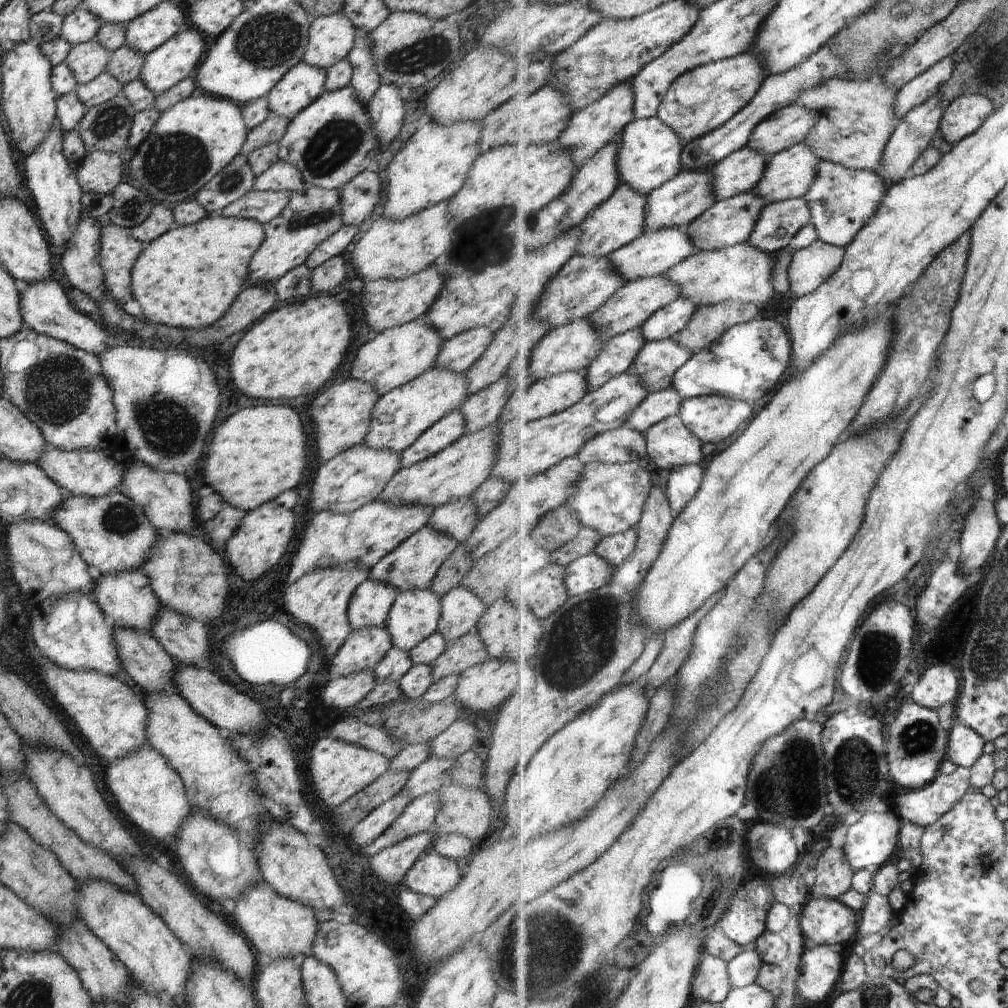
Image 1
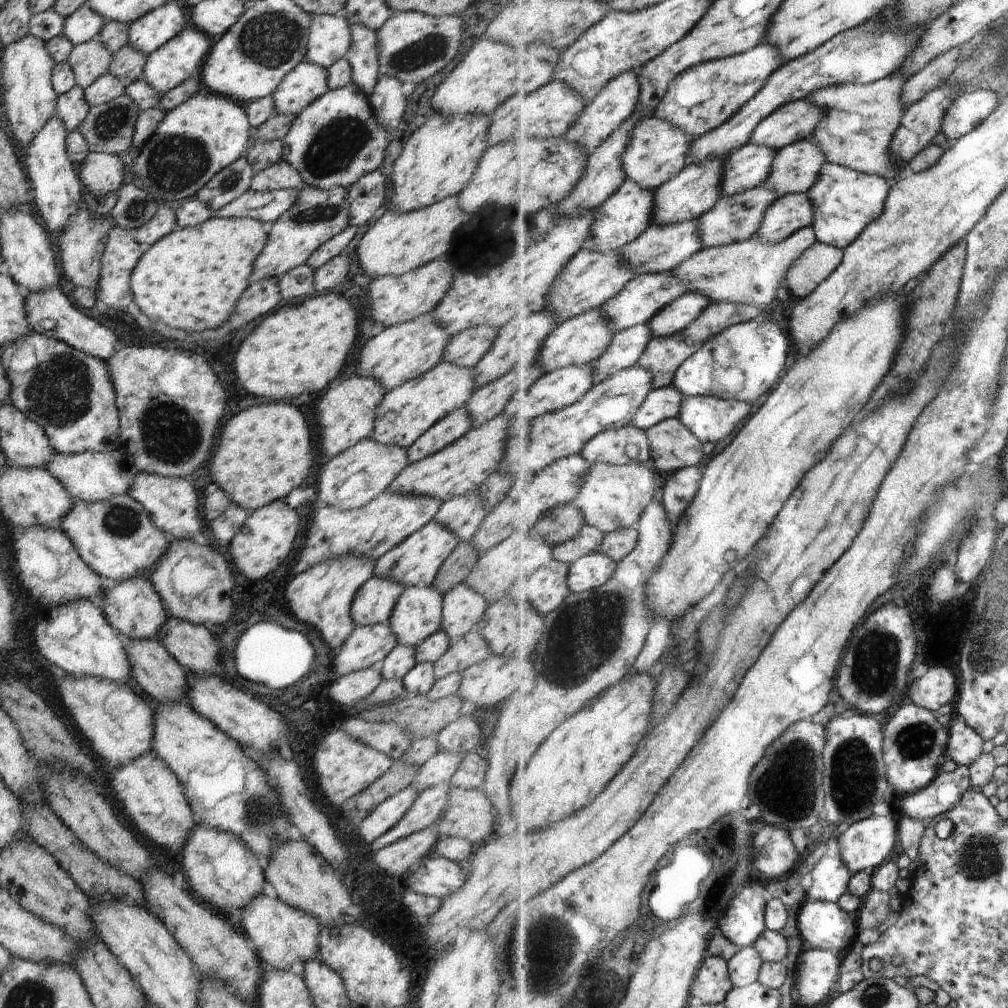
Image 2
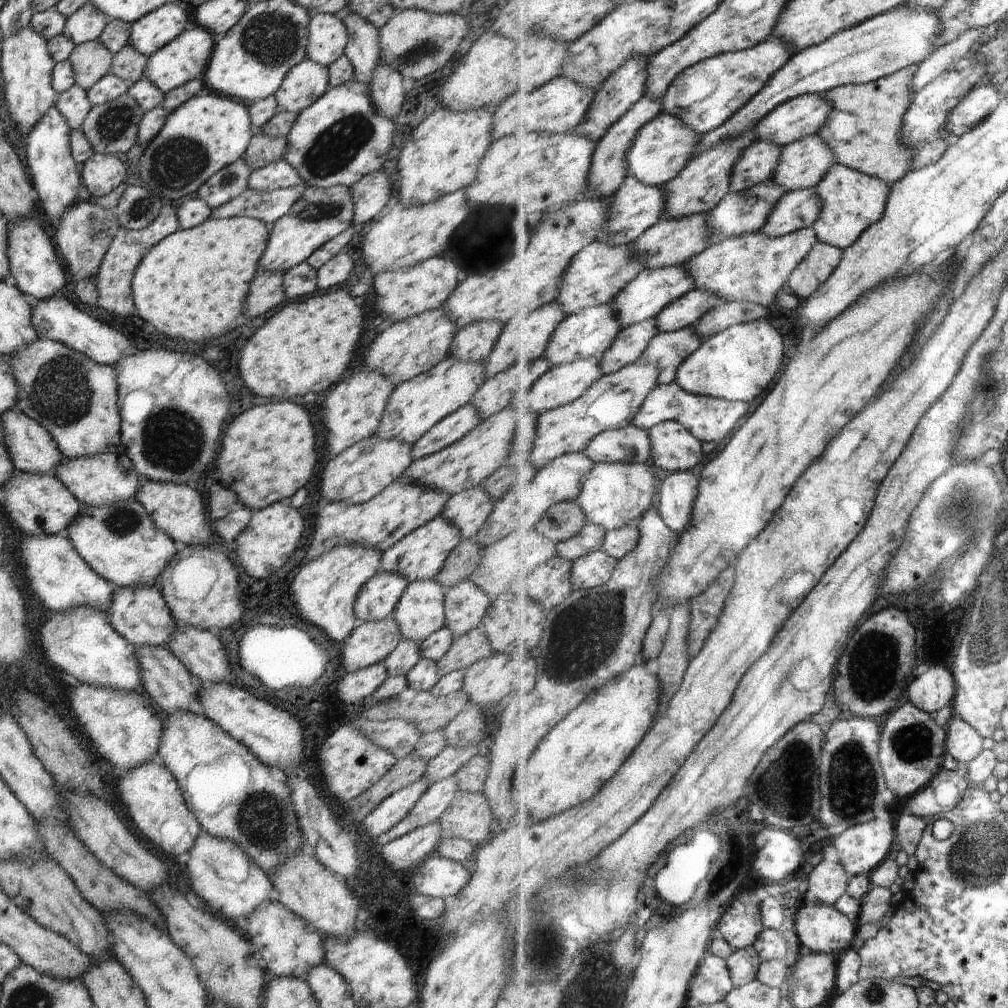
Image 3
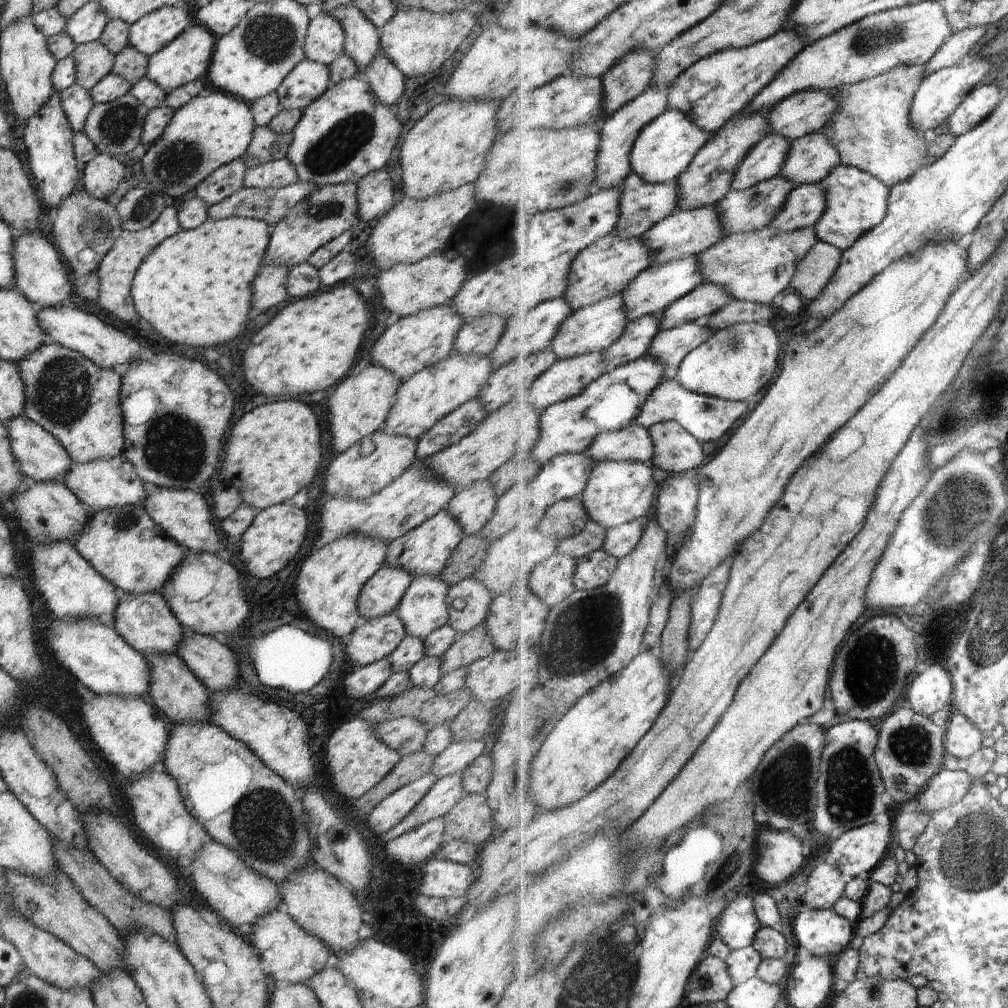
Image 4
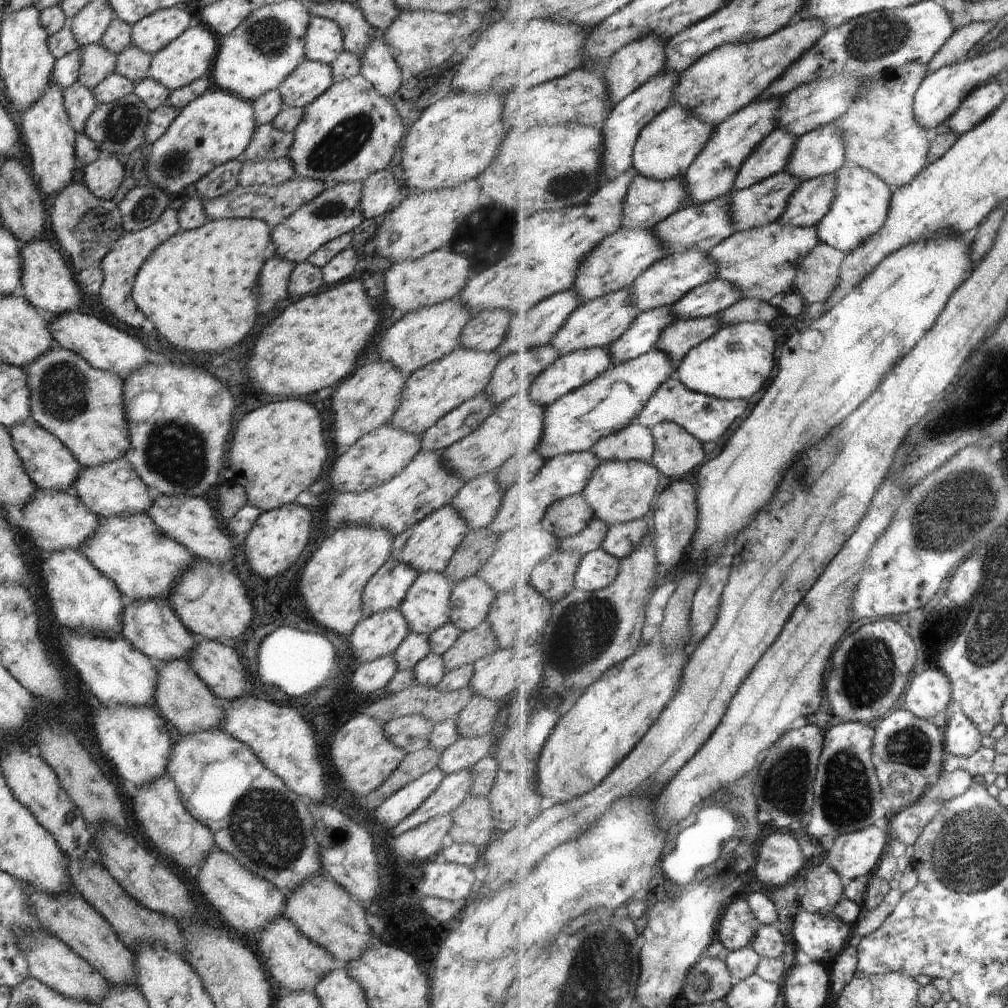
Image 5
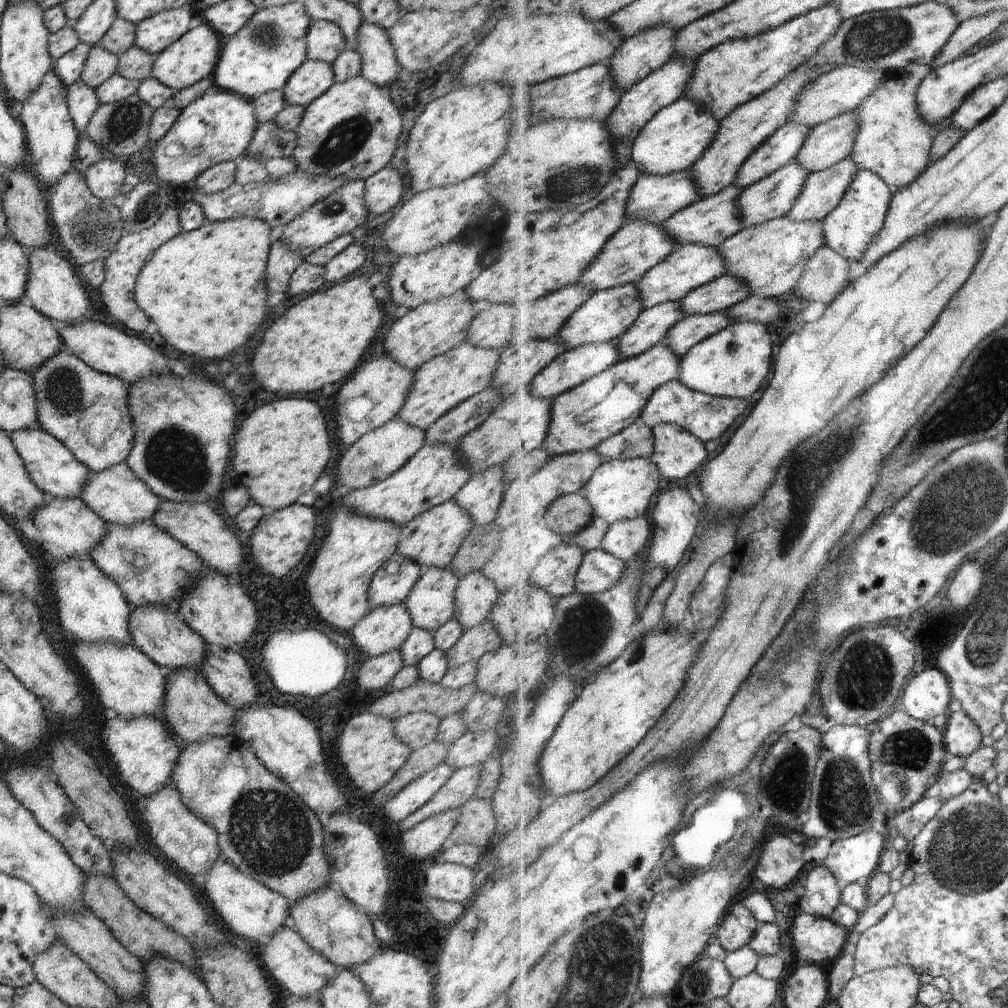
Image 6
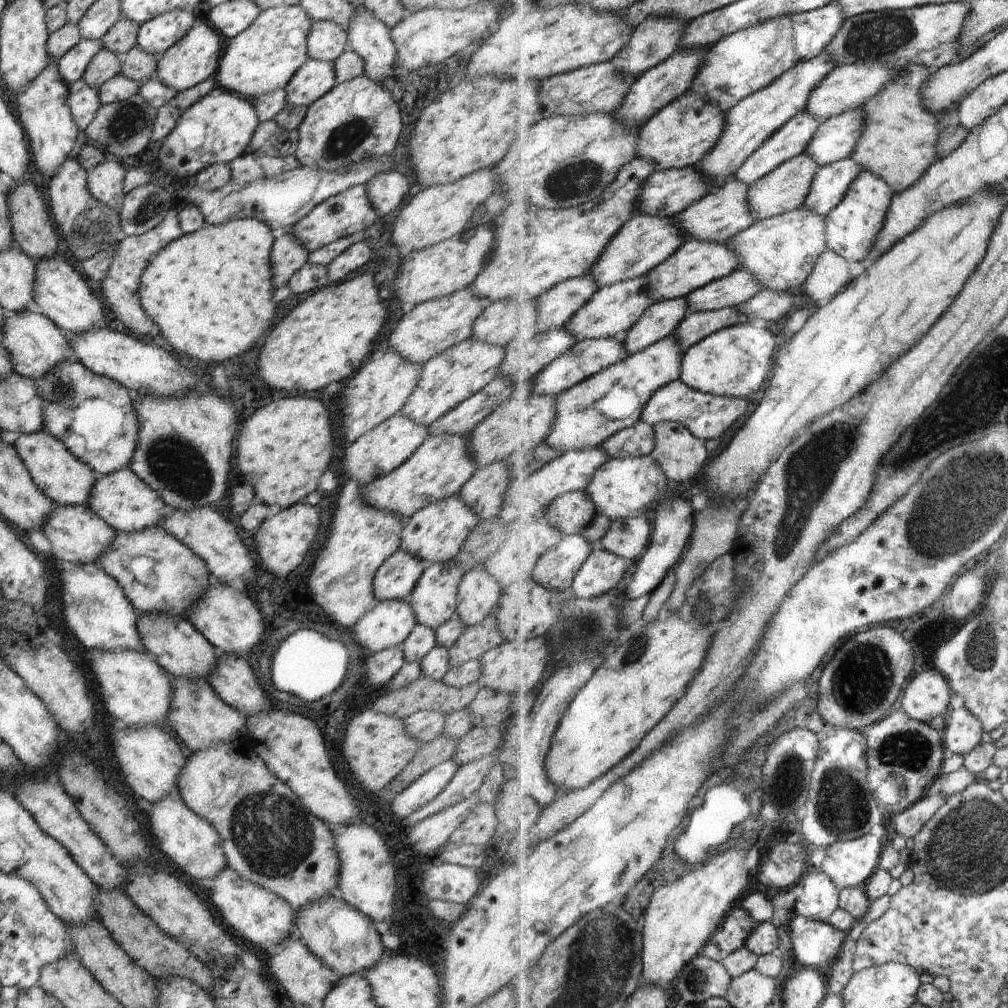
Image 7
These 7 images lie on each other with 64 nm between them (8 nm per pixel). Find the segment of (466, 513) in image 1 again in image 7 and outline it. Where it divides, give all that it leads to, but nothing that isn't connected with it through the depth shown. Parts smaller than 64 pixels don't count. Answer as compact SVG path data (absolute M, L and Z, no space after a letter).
M505 460L490 463L488 466L476 469L472 478L460 489L460 498L474 512L480 522L488 522L499 516L504 500L503 495L507 492L511 479Z

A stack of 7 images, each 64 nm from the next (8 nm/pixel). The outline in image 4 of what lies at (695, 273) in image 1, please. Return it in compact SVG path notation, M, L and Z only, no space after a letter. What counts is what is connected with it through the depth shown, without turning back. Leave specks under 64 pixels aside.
M769 225L756 232L728 234L724 240L698 256L706 284L722 284L738 300L773 305L778 294L791 289L802 260L819 243L817 227L784 232Z

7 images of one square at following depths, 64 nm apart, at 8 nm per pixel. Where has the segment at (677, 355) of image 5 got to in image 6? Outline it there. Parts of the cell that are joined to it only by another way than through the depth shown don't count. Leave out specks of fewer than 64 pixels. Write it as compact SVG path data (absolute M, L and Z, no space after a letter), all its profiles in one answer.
M729 310L707 315L687 314L682 322L672 327L664 343L683 359L697 344L722 332L733 322Z

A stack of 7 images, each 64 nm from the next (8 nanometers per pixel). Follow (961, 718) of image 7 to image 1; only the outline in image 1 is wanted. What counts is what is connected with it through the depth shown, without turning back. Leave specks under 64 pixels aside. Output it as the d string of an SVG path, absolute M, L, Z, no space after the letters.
M959 722L951 729L950 758L959 767L976 766L985 755L986 740L966 724Z

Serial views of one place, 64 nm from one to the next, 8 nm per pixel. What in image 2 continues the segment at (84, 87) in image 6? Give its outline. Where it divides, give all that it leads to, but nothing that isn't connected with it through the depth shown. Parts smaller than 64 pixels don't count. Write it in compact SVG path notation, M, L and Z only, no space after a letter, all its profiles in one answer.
M74 86L66 94L58 95L56 100L56 116L64 122L68 132L76 131L84 122L84 118L90 110L90 105L84 100L84 92L81 86Z

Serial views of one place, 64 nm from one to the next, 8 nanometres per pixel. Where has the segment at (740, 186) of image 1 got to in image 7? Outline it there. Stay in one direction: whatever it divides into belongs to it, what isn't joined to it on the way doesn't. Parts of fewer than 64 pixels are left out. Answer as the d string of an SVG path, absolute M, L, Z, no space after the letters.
M804 111L802 114L790 120L785 127L774 133L746 162L745 166L737 172L736 178L750 186L756 184L759 180L766 178L776 168L781 167L782 164L794 160L797 156L806 153L810 147L812 140L818 134L820 126L823 121L818 120L816 116L812 116L810 112Z

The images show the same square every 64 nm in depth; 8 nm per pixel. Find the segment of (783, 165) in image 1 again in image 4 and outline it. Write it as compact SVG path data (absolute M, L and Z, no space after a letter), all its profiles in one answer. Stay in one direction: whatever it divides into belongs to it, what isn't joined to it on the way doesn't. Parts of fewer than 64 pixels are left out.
M824 130L793 141L781 175L797 187L824 183L842 163L840 150Z

